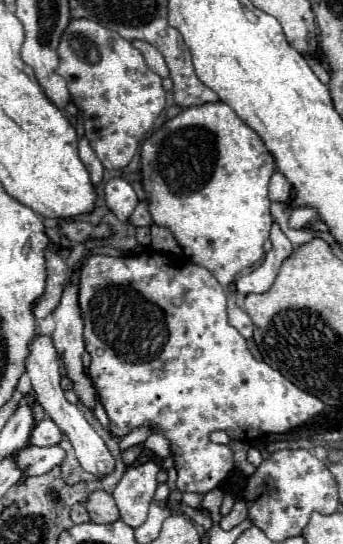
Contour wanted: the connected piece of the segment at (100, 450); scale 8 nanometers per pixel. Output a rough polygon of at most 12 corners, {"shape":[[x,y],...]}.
{"shape":[[50,336],[30,344],[26,372],[38,402],[98,478],[116,460],[78,404],[64,398]]}

